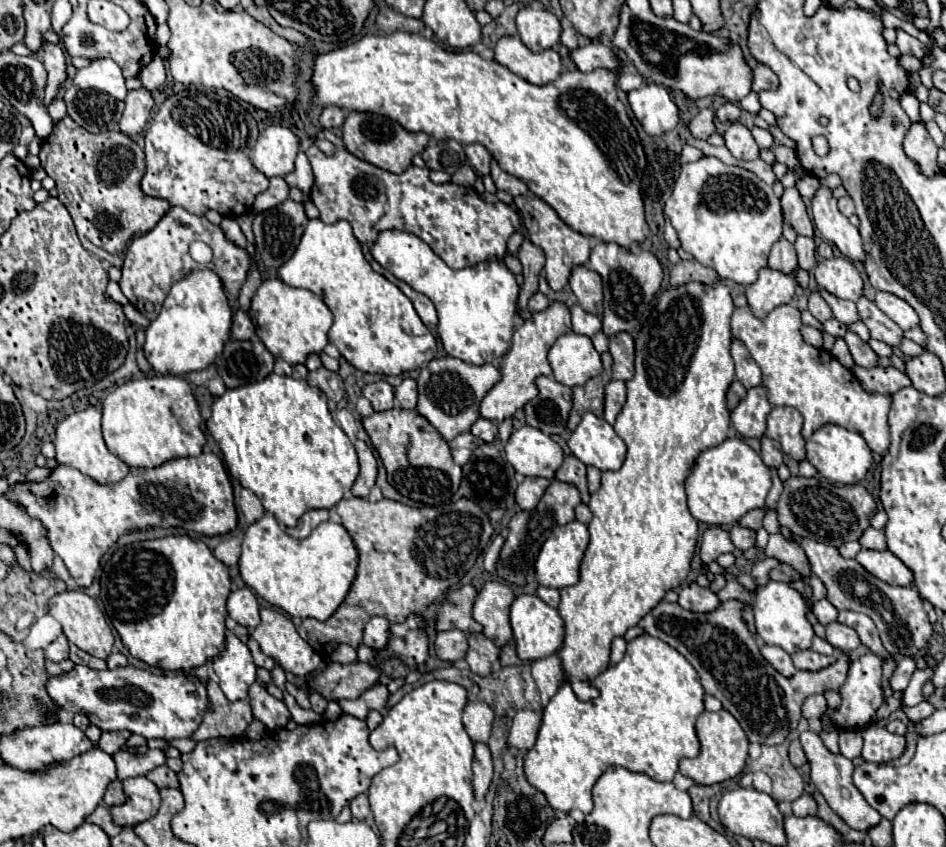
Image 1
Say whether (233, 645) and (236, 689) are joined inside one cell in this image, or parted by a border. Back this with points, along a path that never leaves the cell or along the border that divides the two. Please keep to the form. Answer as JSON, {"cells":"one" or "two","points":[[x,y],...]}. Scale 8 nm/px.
{"cells":"one","points":[[240,656],[233,684]]}

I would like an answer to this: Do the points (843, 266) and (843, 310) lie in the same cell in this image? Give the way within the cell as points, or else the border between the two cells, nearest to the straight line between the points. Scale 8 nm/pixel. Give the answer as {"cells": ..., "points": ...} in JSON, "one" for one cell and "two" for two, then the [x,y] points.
{"cells":"two","points":[[820,288],[826,289],[827,291],[829,291],[829,293],[835,295],[835,297],[840,297],[844,300],[856,302]]}

